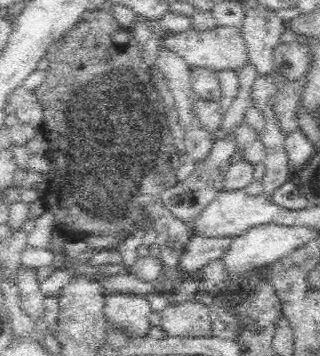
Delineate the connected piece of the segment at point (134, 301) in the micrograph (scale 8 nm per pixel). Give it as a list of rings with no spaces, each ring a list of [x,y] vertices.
[[[109,294],[106,296],[103,309],[105,319],[125,328],[129,338],[149,333],[150,325],[147,317],[151,312],[147,296],[137,294]]]

